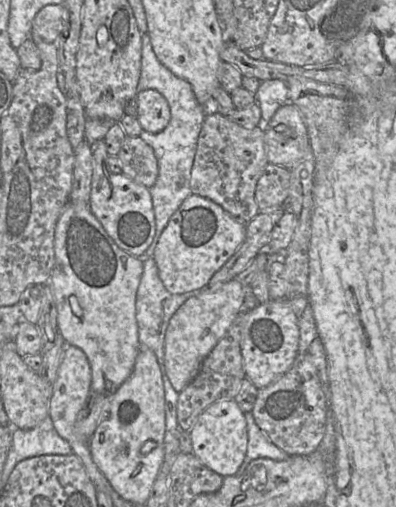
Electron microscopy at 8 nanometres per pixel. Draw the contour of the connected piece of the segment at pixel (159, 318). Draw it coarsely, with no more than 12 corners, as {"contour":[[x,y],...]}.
{"contour":[[153,257],[143,261],[136,293],[141,347],[157,356],[178,308],[201,290],[170,293]]}

